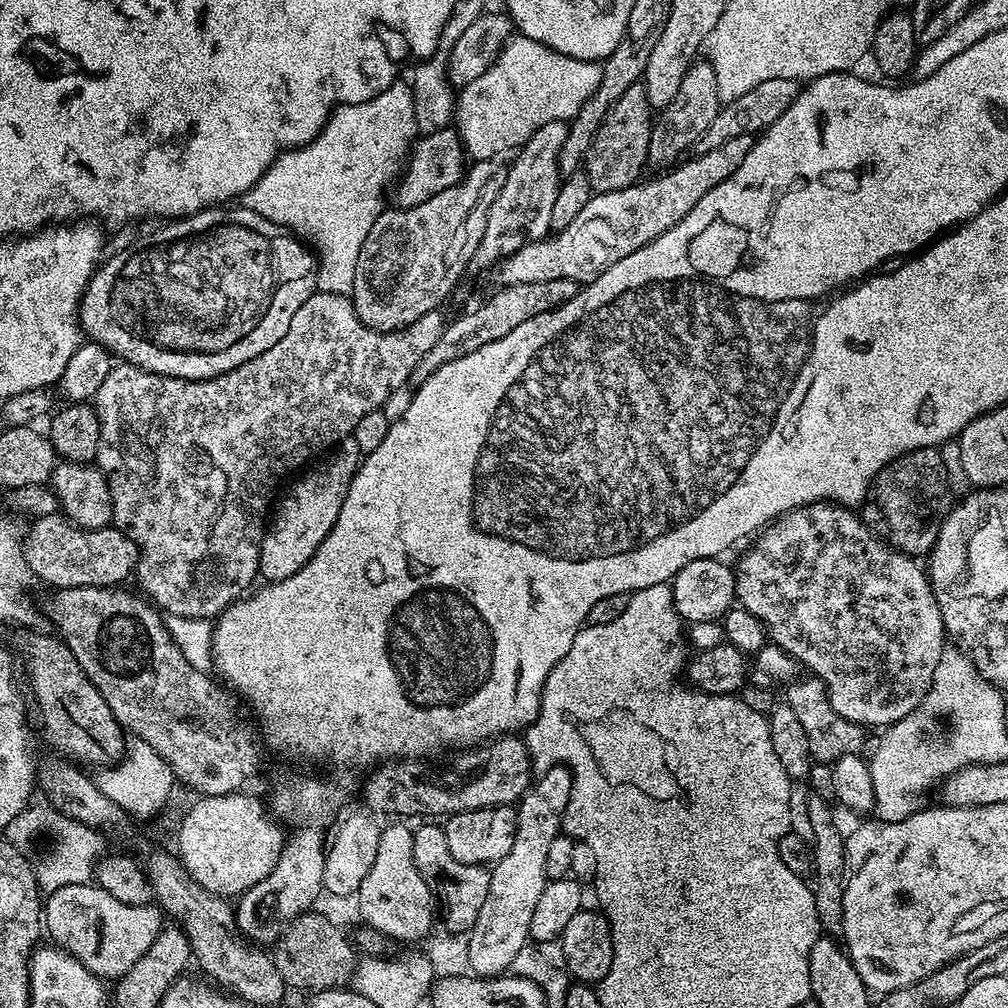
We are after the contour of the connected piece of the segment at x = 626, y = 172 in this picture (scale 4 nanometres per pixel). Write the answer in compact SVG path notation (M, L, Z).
M643 83L630 86L621 98L612 103L602 125L595 132L587 158L582 164L593 193L625 189L641 179L642 168L648 164L653 123L652 109L645 96Z

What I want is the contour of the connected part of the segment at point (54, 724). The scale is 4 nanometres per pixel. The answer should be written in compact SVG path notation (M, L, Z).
M40 630L29 631L20 644L20 652L24 655L28 684L40 707L40 724L49 746L57 748L64 758L80 766L93 764L93 769L99 770L117 763L126 752L124 729L114 718L110 706L106 706L106 698L102 698L86 678L82 666L78 666L63 640L57 635L43 636L42 633Z

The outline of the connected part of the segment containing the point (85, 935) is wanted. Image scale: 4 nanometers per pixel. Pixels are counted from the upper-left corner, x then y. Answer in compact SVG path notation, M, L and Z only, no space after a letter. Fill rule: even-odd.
M95 882L62 886L62 890L47 893L42 904L42 924L47 935L48 932L52 935L51 943L69 952L86 970L90 970L105 982L119 981L120 977L125 976L135 966L138 958L142 958L142 954L146 954L146 950L154 946L154 938L158 938L162 930L160 920L162 921L162 913L159 907L152 904L118 902L114 894L110 894Z

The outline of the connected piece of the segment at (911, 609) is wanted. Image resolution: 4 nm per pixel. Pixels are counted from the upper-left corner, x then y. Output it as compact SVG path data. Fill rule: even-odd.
M831 502L807 504L801 508L782 513L771 521L752 542L752 548L746 549L741 554L740 561L734 564L736 599L739 607L745 608L747 612L754 614L754 618L763 622L767 639L771 643L786 650L786 654L790 654L807 671L809 668L812 671L809 673L824 683L830 706L834 706L834 710L838 710L838 714L842 714L844 718L855 724L887 726L906 718L906 714L910 714L924 701L934 682L934 670L938 670L938 662L946 647L946 629L942 610L936 601L936 595L932 589L932 582L928 579L927 571L921 565L919 568L916 565L919 563L913 557L900 551L887 539L877 536L869 525L860 521L859 515L853 509Z

